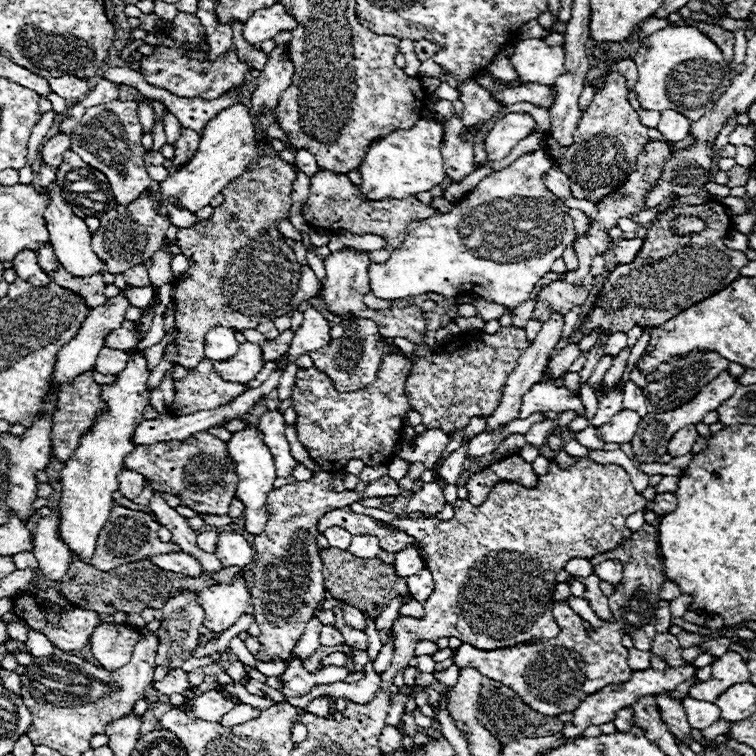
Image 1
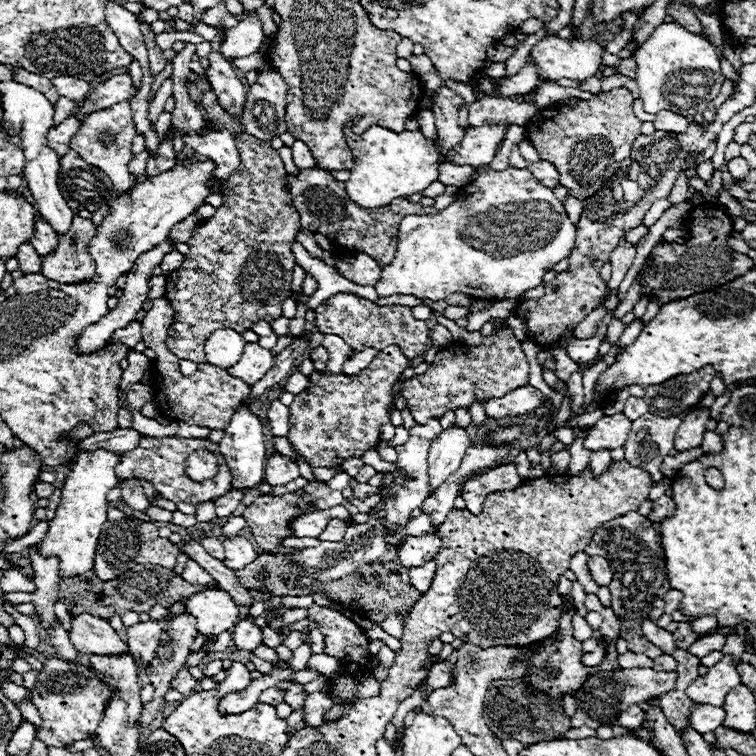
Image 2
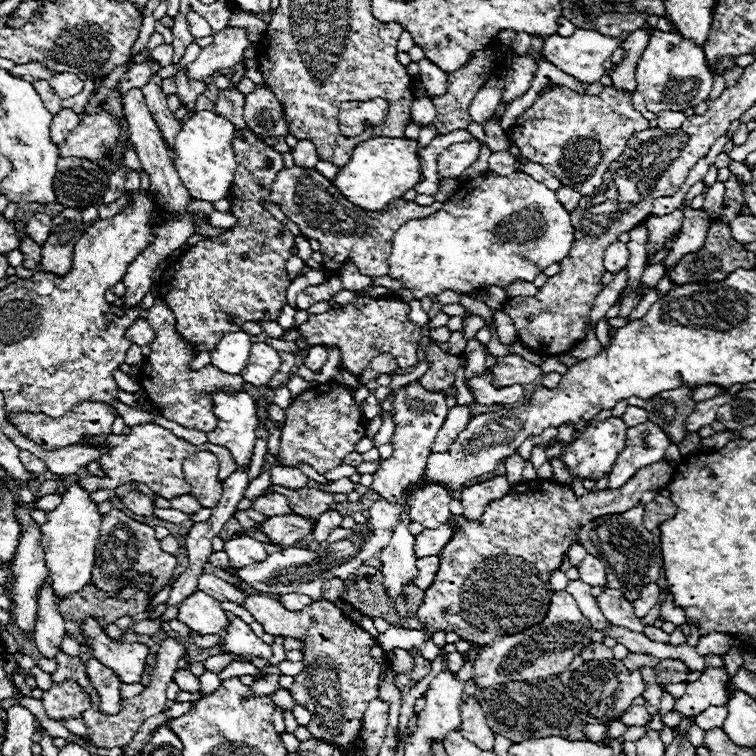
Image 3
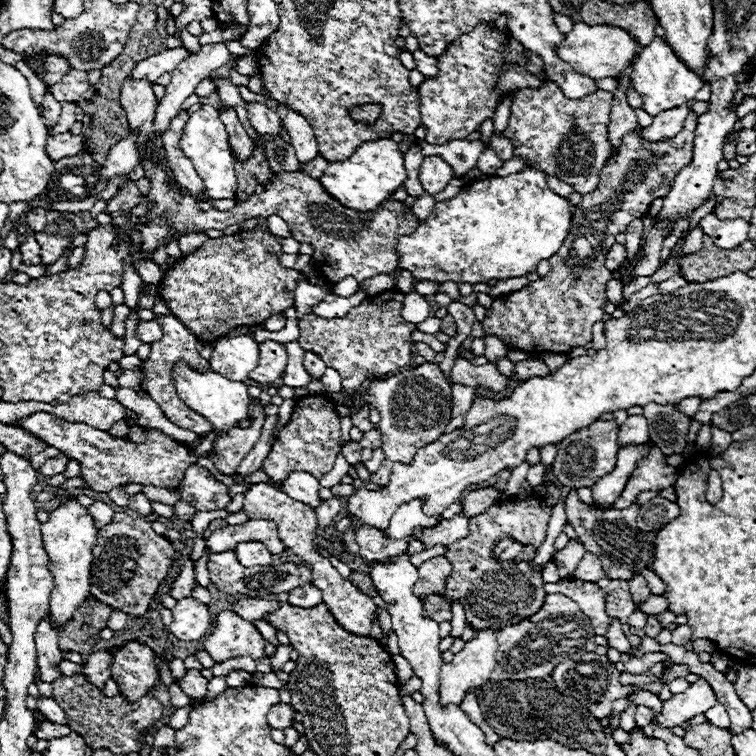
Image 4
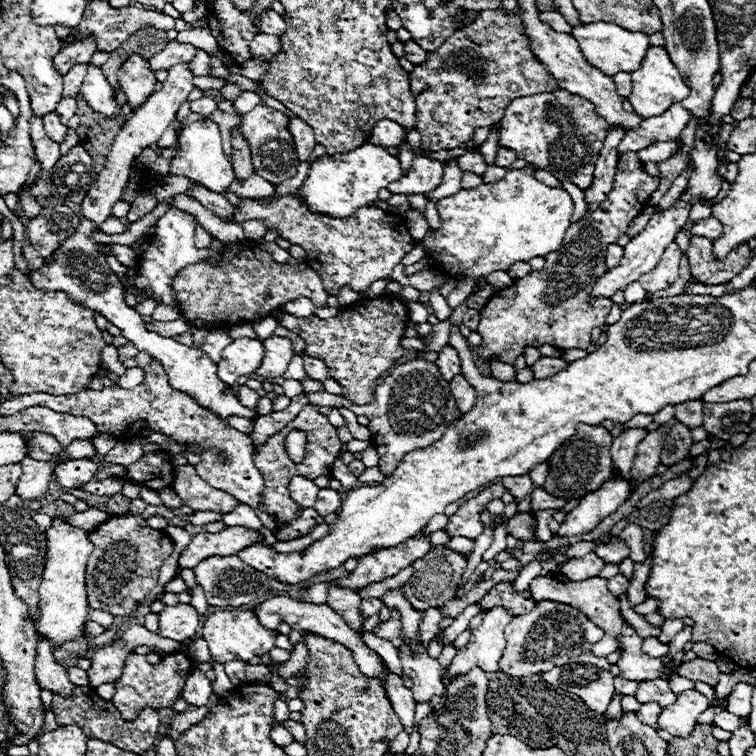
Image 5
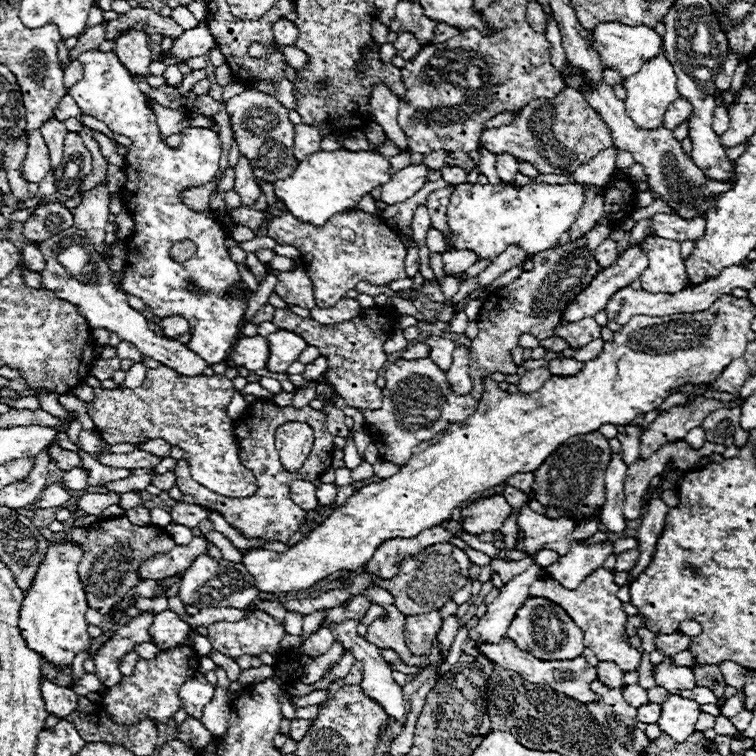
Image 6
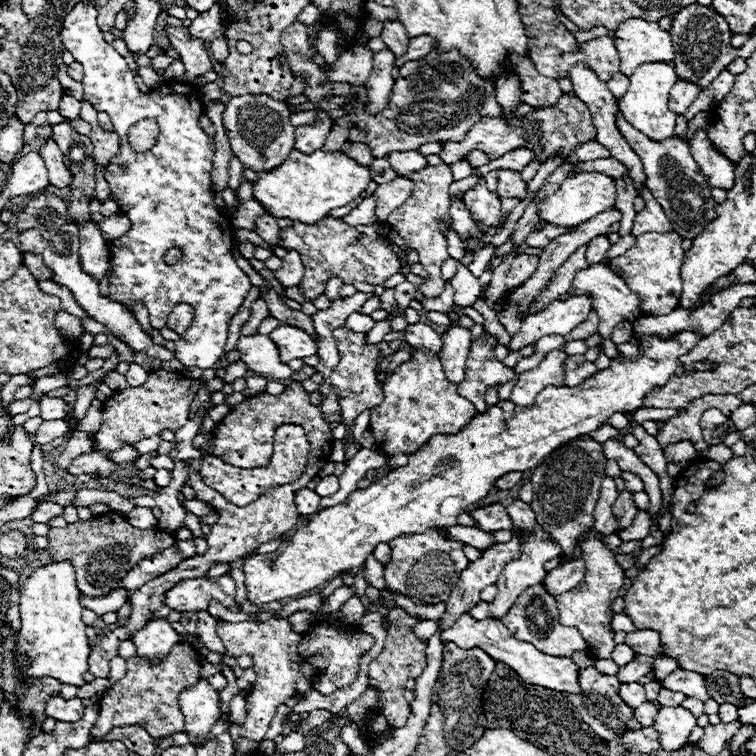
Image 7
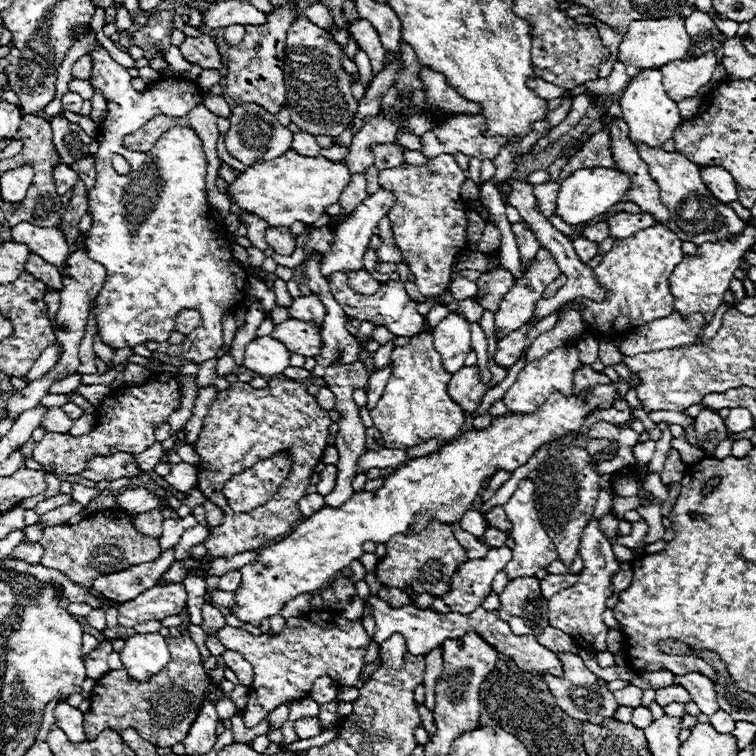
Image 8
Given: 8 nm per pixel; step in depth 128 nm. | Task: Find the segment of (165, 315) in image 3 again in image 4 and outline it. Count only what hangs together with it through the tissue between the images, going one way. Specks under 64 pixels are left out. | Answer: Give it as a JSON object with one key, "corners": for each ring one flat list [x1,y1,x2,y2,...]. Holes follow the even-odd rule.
{"corners":[[172,314,168,316,156,316,156,322,162,326,164,330,164,336,152,344,152,350,150,350,150,356,142,362,142,390,148,392,148,396,162,408,162,412,166,414,166,418,170,422,174,422,176,426,184,428,184,430,190,430,190,432,210,432,212,430,212,424,196,414,192,408,188,408,176,394,176,388,174,388,174,380,172,380,172,368,179,359,184,359,188,364,192,364,192,368,196,368,200,371,206,371,211,368,208,360,203,359,198,350,196,350,196,336]]}

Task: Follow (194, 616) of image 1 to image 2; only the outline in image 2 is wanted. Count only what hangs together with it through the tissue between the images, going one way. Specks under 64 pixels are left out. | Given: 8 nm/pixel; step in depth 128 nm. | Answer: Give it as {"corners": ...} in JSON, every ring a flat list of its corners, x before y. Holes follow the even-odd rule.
{"corners":[[186,610,180,612,178,616,174,616,172,620,168,620,164,636,160,636,160,648,156,650,156,656,154,656,154,660,150,664,150,682,154,686,154,698,152,698,152,702,144,704,144,716,140,716,140,724,142,726,148,726,154,720,156,712,162,710,162,706,164,706,164,694,168,692,168,684,174,680,176,672,186,666,186,660,190,656,190,646,192,646,196,634,198,634,198,630,196,630,196,618,190,616]]}

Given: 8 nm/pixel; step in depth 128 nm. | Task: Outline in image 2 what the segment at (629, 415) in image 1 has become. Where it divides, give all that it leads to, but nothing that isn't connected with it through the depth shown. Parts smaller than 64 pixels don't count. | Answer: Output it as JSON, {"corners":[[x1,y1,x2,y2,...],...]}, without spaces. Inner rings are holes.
{"corners":[[622,412,604,416,594,424,594,428,590,428,584,446,590,450,600,450,600,448,614,450,626,444,630,432,632,432,632,420,628,420]]}

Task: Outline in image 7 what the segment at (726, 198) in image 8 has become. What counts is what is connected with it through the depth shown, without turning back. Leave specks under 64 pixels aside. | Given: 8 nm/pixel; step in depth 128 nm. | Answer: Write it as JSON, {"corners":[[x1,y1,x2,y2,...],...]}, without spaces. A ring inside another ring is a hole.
{"corners":[[706,128,696,130,688,140,688,146,712,188,730,190,734,186,734,164,714,148,712,140,706,134]]}

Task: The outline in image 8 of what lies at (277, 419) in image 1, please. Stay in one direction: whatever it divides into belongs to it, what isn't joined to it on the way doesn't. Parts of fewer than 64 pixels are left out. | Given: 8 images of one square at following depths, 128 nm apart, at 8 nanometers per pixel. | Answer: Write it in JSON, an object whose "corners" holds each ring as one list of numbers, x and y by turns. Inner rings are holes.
{"corners":[[306,494,304,498,298,500,298,508,302,512,302,516,312,516,314,512,318,512,320,508,324,508,324,496,320,494]]}

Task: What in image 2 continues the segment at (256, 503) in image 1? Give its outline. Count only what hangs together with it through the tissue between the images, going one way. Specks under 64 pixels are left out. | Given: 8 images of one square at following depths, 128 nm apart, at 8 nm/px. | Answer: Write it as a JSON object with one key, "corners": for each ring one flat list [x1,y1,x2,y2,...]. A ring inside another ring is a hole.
{"corners":[[238,408,226,428,224,438,220,440,220,454,226,458,226,464,232,472,232,488,254,488,264,480,266,468,266,442,262,432,262,422,248,410],[243,517,229,518,227,524,224,525,224,534,226,536,234,536,238,534,242,528,246,528,246,520]]}

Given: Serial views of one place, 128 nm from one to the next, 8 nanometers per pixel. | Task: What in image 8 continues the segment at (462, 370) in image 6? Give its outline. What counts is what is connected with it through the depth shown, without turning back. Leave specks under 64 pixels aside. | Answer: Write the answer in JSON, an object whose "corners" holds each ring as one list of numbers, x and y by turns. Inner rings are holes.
{"corners":[[448,314,432,332,436,352,440,352,444,370,454,374,464,366,470,346,470,322,460,314]]}

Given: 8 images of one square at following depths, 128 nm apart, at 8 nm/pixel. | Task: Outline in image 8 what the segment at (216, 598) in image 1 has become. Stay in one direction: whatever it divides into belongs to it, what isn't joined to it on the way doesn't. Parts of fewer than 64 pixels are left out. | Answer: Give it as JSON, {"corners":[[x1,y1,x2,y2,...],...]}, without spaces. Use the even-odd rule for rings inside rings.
{"corners":[[148,632,126,638,120,658,134,680,148,680,168,664,170,652,164,636]]}

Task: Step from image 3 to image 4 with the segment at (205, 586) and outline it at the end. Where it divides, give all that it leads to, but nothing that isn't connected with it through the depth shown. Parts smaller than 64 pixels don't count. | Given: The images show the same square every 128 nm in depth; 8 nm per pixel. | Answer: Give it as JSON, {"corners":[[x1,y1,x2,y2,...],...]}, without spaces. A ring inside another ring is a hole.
{"corners":[[238,596,234,602,234,612,242,616,244,620,262,620,266,612,274,612,278,608,276,600,260,600,260,598,248,598,248,596]]}

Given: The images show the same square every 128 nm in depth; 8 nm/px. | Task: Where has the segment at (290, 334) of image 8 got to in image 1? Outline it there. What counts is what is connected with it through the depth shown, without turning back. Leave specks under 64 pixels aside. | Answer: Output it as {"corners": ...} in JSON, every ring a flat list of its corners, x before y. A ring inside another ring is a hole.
{"corners":[[244,342,238,346,238,352,230,360,214,362,216,372,228,380,228,382,240,382,246,384,256,378,256,374,262,370,262,350,256,344]]}

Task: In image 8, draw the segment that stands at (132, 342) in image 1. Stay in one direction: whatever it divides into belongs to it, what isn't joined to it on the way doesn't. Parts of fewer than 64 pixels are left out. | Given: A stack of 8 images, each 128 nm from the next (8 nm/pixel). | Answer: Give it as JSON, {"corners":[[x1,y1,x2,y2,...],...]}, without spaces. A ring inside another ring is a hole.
{"corners":[[182,310,176,318,176,330,182,334,190,334,194,328,200,326,200,314,196,310]]}

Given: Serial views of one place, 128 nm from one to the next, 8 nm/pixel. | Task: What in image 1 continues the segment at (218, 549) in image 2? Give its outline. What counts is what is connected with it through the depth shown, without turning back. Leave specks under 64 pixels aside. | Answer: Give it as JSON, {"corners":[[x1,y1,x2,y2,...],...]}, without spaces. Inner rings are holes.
{"corners":[[198,532,198,534,196,534,196,542,198,542,198,546,200,546,204,552,212,552,212,554,214,554,216,540,218,540,218,534,216,534,216,532]]}

